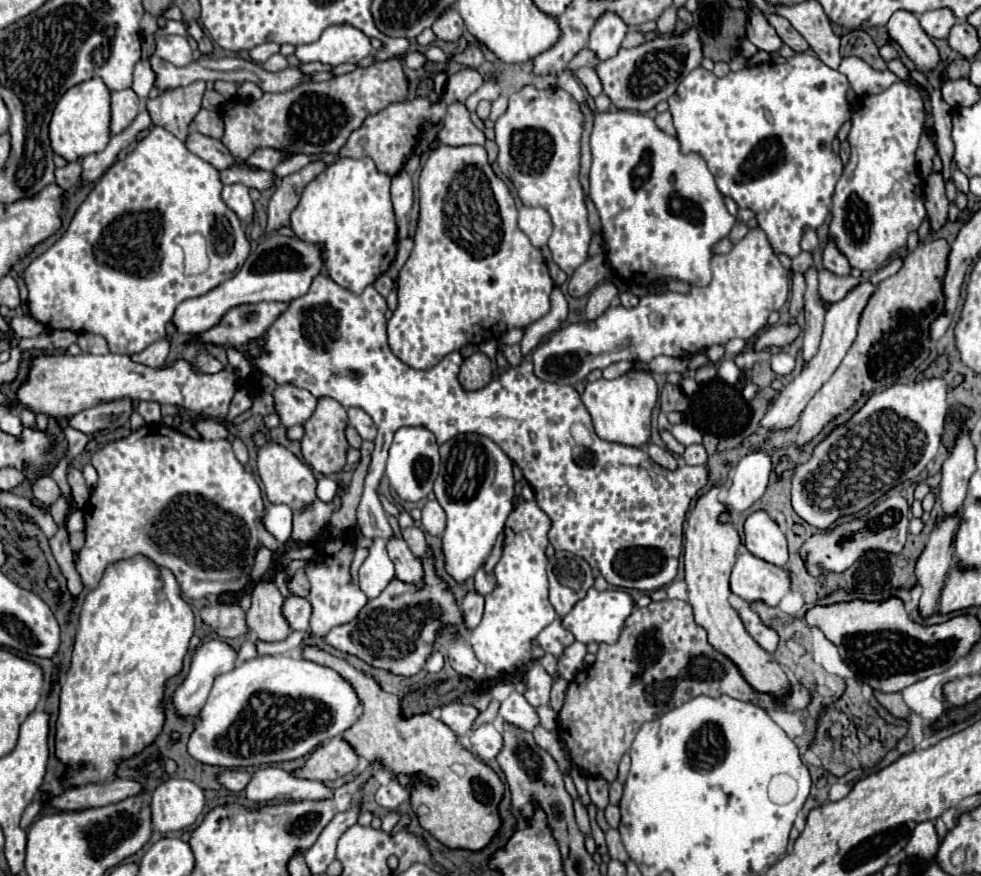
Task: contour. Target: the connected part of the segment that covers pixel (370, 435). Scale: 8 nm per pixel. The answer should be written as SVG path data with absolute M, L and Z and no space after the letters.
M348 409L348 423L358 431L358 435L362 439L366 439L366 441L376 439L376 427L362 409Z

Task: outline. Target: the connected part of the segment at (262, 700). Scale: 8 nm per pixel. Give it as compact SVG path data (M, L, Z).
M262 655L240 663L234 671L228 671L214 681L210 697L202 709L202 719L198 719L196 729L188 741L188 753L200 763L218 765L224 769L292 761L312 753L326 739L342 735L358 721L360 713L362 703L354 687L334 669L308 659Z

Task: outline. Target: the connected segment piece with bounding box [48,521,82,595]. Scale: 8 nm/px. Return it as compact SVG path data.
M66 521L62 525L58 525L58 533L54 537L48 539L52 555L56 559L56 563L60 565L62 573L68 579L68 591L72 595L78 595L82 591L82 581L78 579L78 573L74 569L74 551L70 547L70 539L68 539L68 531L66 531Z

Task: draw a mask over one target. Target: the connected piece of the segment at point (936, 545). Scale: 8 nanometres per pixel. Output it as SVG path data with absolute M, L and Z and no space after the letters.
M958 515L938 523L930 533L930 539L916 561L916 579L922 587L920 617L932 617L938 611L938 597L946 583L946 575L954 559L954 535L958 531Z

